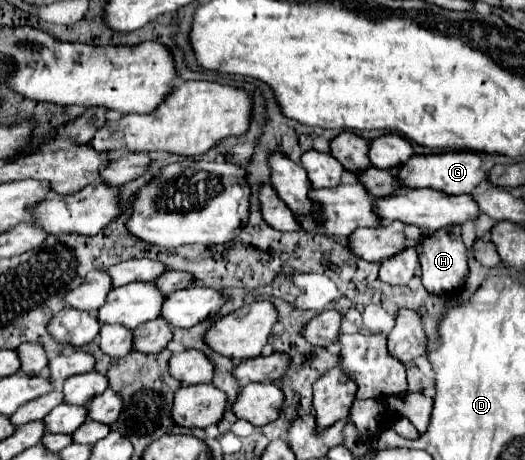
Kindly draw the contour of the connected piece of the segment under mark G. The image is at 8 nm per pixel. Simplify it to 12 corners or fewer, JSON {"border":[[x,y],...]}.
{"border":[[473,152],[415,154],[399,166],[409,188],[471,194],[485,184]]}

